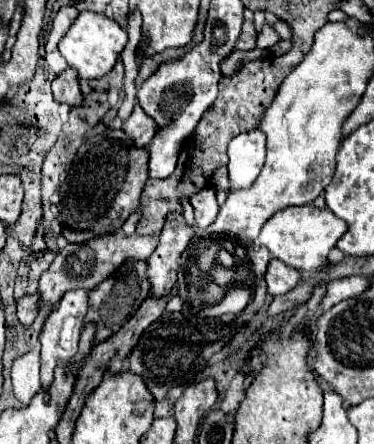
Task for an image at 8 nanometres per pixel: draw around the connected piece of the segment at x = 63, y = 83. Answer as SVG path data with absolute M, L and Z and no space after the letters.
M66 68L66 72L62 72L60 76L54 78L52 94L54 94L56 102L64 102L70 108L78 108L84 104L84 96L80 92L78 78L76 78L74 70L70 70L70 68Z

